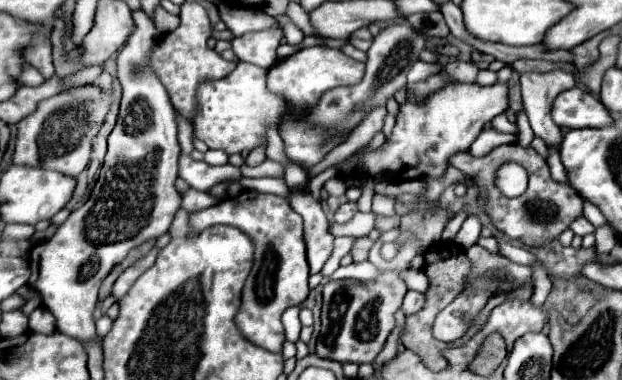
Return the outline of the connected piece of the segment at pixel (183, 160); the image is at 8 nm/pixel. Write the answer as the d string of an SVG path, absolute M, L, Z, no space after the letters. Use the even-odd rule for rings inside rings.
M180 156L180 178L184 178L190 188L208 192L224 180L238 180L240 172L236 166L208 166L206 162L196 162L190 156Z

